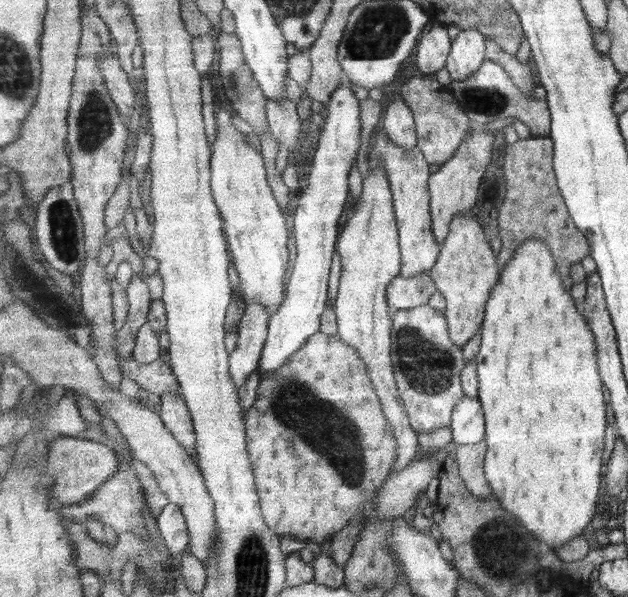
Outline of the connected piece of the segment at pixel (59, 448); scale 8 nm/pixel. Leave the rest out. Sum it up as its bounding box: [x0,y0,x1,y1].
[45,436,119,506]

